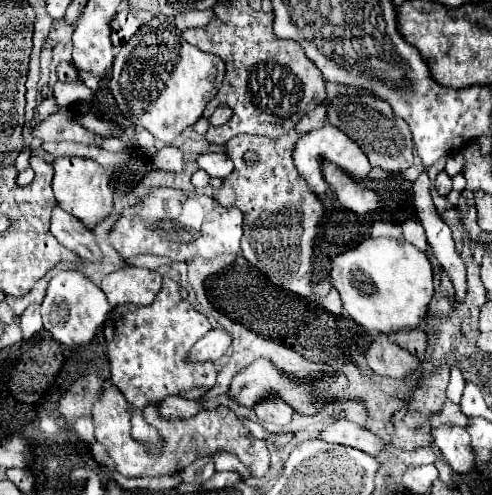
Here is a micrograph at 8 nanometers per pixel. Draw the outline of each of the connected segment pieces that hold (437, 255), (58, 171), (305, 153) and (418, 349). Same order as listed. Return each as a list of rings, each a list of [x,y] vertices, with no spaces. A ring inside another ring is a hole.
[[[426,171],[418,177],[418,181],[414,185],[414,193],[418,193],[416,213],[418,213],[418,219],[420,219],[422,227],[426,229],[432,259],[448,273],[448,277],[454,285],[456,299],[462,301],[466,297],[466,267],[464,267],[464,261],[462,261],[460,253],[454,247],[450,227],[436,213],[436,207],[434,207],[430,195],[428,195],[430,181],[426,181],[424,177],[426,177]]]
[[[56,157],[52,161],[52,167],[54,167],[52,187],[58,205],[70,215],[78,217],[88,229],[92,229],[112,209],[110,177],[104,173],[104,167],[86,157]]]
[[[324,125],[322,129],[314,129],[314,131],[304,133],[298,139],[296,149],[294,149],[294,165],[296,165],[298,173],[306,179],[306,183],[310,185],[310,189],[314,193],[318,193],[318,195],[326,193],[326,181],[322,177],[322,161],[330,161],[330,163],[338,165],[340,169],[344,169],[346,173],[350,173],[358,181],[364,181],[366,175],[368,175],[368,171],[372,169],[372,165],[368,163],[366,155],[362,153],[362,149],[354,141],[350,141],[346,133],[338,131],[334,125]]]
[[[412,329],[412,331],[400,331],[398,335],[394,335],[394,341],[404,347],[406,351],[410,351],[416,357],[424,357],[426,347],[428,347],[428,335],[424,329]]]

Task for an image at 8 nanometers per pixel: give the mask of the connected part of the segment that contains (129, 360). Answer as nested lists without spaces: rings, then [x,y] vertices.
[[[164,279],[160,293],[148,307],[120,305],[114,307],[104,325],[104,337],[108,343],[108,361],[112,383],[134,405],[132,437],[148,447],[150,457],[160,457],[164,443],[162,435],[142,416],[146,401],[162,401],[168,395],[180,395],[184,399],[200,399],[217,379],[214,363],[190,363],[186,359],[190,347],[212,329],[210,321],[190,305],[174,279]]]

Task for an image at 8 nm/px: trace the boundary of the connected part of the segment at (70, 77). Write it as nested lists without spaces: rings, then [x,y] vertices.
[[[62,61],[62,63],[56,67],[56,73],[58,73],[58,79],[60,79],[60,81],[64,81],[64,83],[80,83],[78,69],[74,69],[74,67],[72,67],[72,63]]]

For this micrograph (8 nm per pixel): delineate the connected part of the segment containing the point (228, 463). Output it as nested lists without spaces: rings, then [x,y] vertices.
[[[220,451],[220,453],[214,455],[214,463],[216,463],[216,472],[238,471],[240,475],[243,475],[243,478],[249,478],[251,476],[250,471],[248,471],[243,463],[238,461],[234,455],[228,455],[224,451]]]

